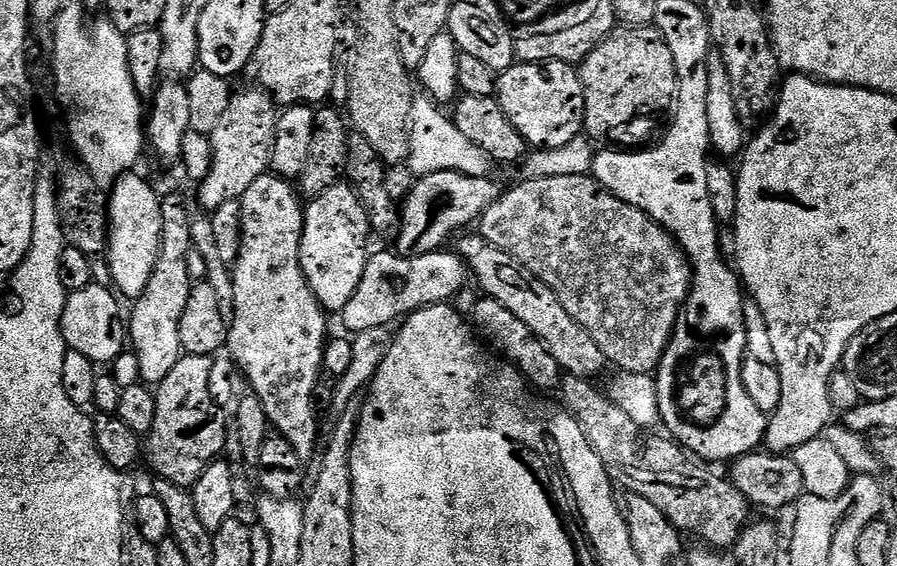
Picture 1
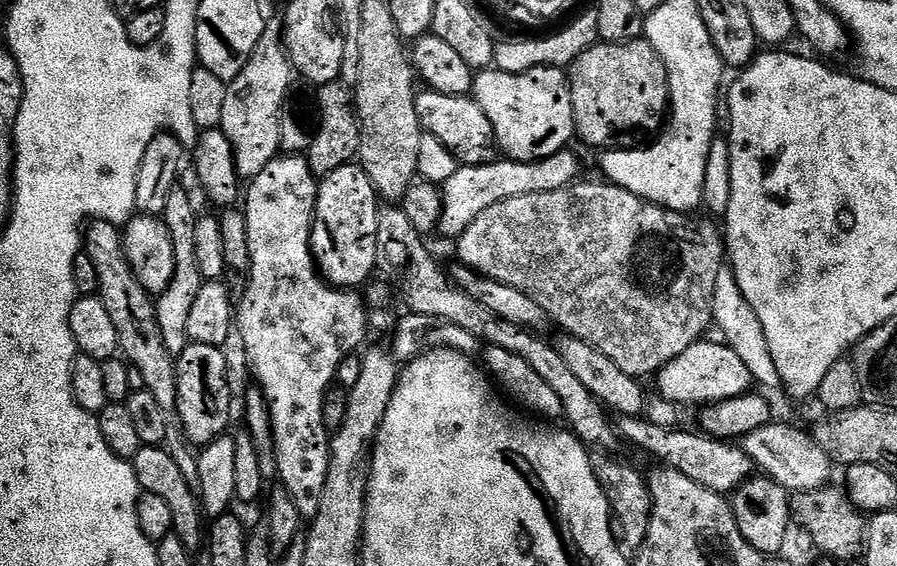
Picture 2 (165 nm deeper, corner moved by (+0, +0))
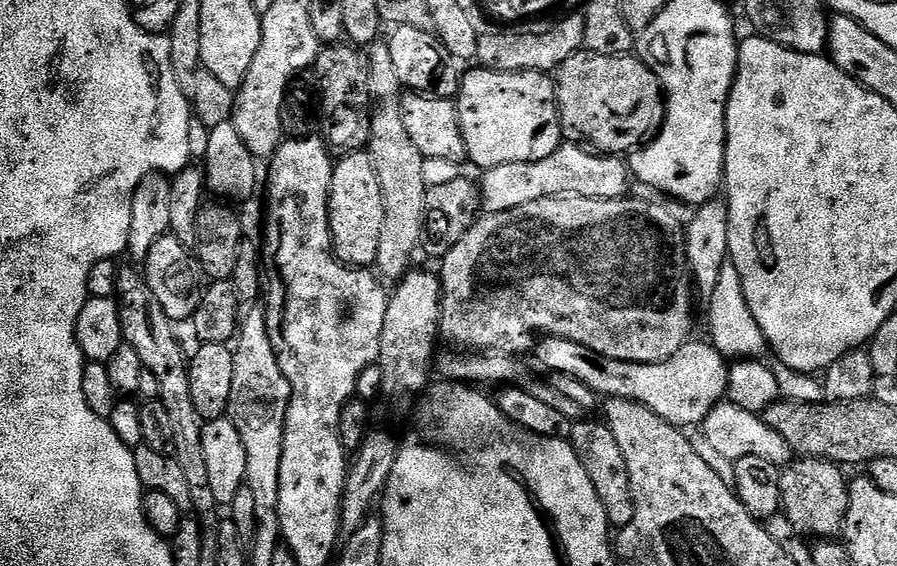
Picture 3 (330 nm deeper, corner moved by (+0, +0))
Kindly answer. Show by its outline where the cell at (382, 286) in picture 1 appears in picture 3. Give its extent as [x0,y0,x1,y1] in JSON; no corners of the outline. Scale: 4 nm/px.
[534,336,729,430]

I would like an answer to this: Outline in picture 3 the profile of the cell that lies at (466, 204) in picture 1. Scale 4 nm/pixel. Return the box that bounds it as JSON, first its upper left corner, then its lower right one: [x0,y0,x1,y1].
[478,143,630,213]

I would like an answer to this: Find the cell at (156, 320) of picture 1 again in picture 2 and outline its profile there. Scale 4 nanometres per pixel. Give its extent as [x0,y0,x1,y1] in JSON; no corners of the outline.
[155,186,201,358]

